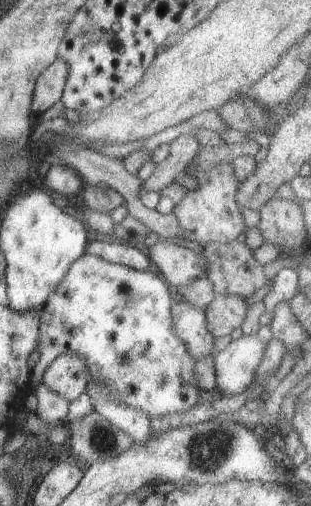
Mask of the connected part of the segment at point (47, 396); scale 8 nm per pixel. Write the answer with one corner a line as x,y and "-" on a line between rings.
42,383
35,387
34,395
38,400
37,417
44,425
57,426
58,421
66,421
70,401
60,397
56,391
48,389
48,385

